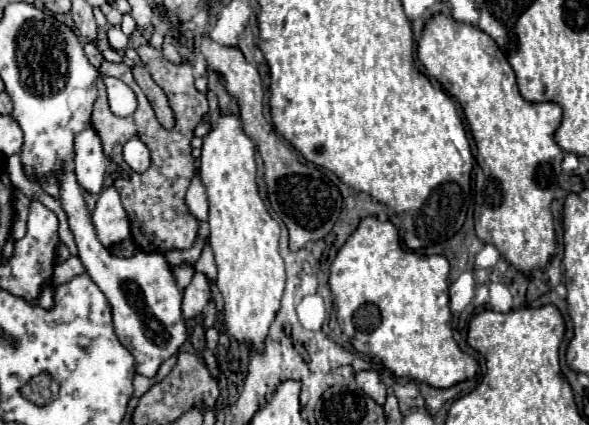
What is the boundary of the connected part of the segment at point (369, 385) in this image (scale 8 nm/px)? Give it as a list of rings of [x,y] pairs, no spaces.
[[[359,371],[355,375],[355,383],[359,389],[363,389],[369,397],[373,397],[373,401],[377,401],[377,405],[385,403],[387,397],[387,387],[385,383],[379,379],[377,371]]]

